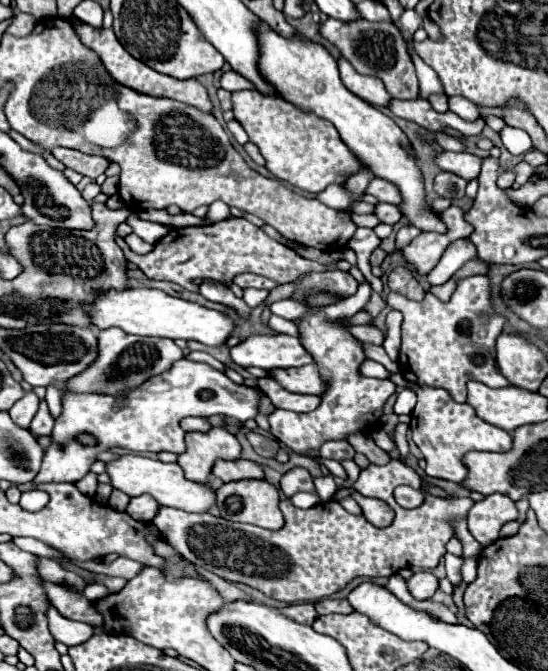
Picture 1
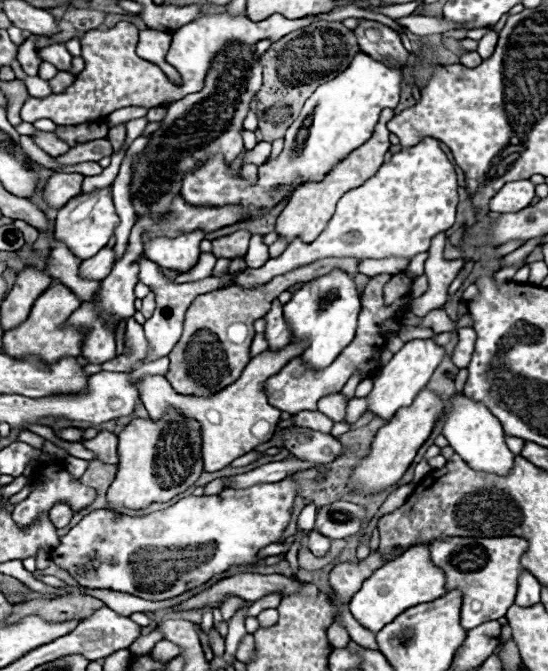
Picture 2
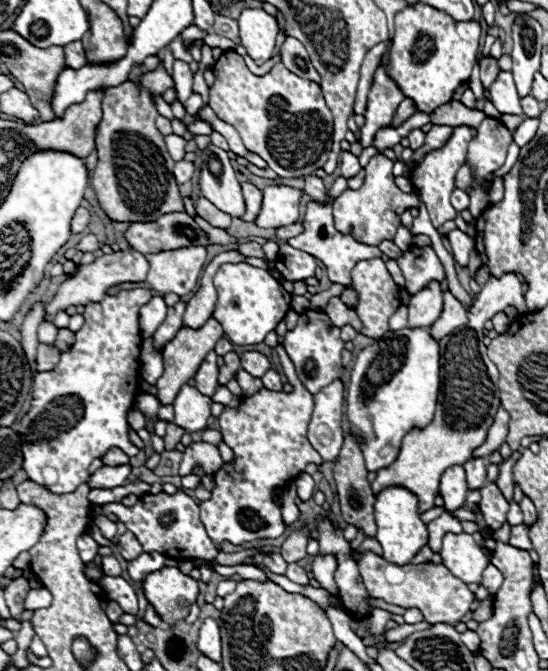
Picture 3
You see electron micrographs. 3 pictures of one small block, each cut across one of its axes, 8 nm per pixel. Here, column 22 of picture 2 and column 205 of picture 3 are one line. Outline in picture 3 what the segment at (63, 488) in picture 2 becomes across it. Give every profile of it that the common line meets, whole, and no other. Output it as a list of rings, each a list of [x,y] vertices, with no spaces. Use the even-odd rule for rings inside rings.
[[[282,344],[276,346],[276,352],[294,390],[272,392],[262,388],[254,396],[244,396],[238,408],[224,406],[218,418],[222,440],[232,448],[234,458],[214,472],[216,488],[212,490],[212,498],[200,502],[200,518],[216,548],[220,548],[222,542],[238,546],[258,538],[282,536],[286,524],[282,520],[282,508],[274,502],[272,492],[276,488],[284,488],[292,478],[298,478],[306,464],[318,462],[318,452],[306,438],[314,408],[312,394],[298,380],[294,364]]]

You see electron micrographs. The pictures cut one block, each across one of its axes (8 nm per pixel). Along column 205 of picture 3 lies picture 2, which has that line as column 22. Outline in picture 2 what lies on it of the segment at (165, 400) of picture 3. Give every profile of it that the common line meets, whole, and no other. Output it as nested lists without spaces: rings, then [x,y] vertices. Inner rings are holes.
[[[52,284],[32,306],[32,314],[28,316],[28,320],[14,328],[4,332],[2,336],[2,352],[12,356],[12,358],[24,358],[24,356],[36,356],[40,358],[44,364],[54,364],[66,356],[78,356],[80,354],[80,346],[82,346],[82,334],[80,330],[72,330],[66,328],[66,320],[68,316],[80,308],[80,300],[76,298],[76,294],[72,294],[66,286],[60,284]]]

